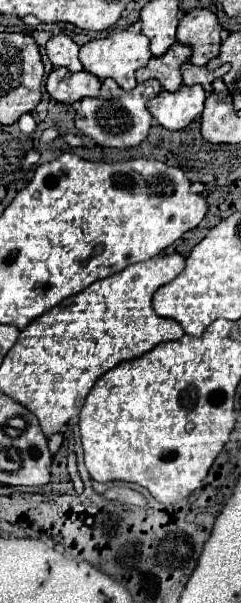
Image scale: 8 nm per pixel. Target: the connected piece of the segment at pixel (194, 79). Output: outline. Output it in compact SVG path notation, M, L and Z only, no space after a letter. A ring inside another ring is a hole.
M187 61L185 65L181 65L181 73L183 73L185 85L201 85L205 91L213 91L215 75L211 71L207 71L205 67L197 67L191 61Z

